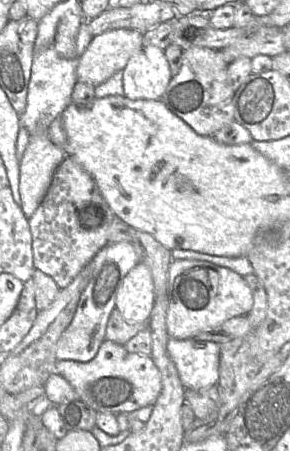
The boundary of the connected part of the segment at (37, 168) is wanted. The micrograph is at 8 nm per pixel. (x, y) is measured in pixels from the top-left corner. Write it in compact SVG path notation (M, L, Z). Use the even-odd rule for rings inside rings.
M46 133L30 136L19 163L19 193L21 208L27 219L37 210L53 178L65 158L64 150L56 146Z

